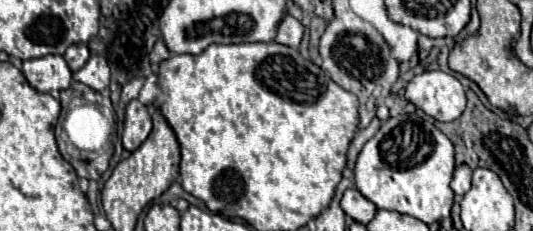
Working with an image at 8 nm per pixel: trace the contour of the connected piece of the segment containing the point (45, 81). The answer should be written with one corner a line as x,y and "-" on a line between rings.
44,56
24,62
22,68
28,84
38,92
66,90
72,84
72,70
62,56

